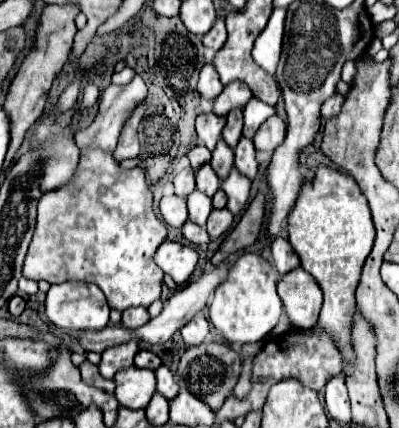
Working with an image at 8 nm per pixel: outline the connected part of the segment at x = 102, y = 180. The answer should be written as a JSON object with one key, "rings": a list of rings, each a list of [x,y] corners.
{"rings":[[[100,149],[82,151],[76,177],[46,195],[38,203],[38,223],[34,239],[28,247],[22,275],[26,279],[46,279],[48,283],[64,281],[84,281],[98,285],[112,309],[124,311],[128,307],[150,307],[152,301],[160,299],[162,269],[154,263],[154,253],[158,245],[166,239],[166,225],[156,217],[152,209],[152,193],[146,183],[146,173],[142,167],[120,169],[110,153],[100,153]]]}

